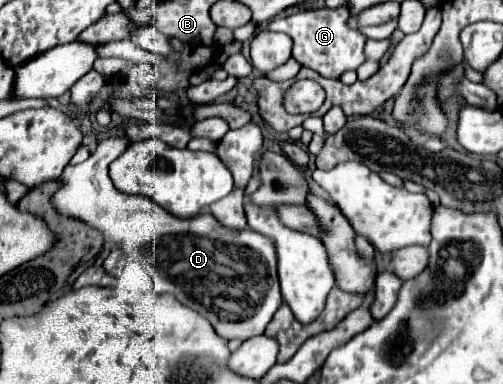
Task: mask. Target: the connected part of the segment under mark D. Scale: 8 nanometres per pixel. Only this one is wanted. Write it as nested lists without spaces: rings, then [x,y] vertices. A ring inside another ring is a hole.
[[[126,137],[106,139],[84,163],[68,165],[58,179],[60,187],[52,195],[54,209],[60,215],[98,229],[104,239],[122,249],[128,259],[148,269],[156,293],[172,293],[182,305],[206,317],[220,337],[246,341],[254,335],[262,335],[276,309],[282,305],[274,243],[250,229],[226,229],[214,221],[210,213],[178,219],[148,197],[118,191],[108,177],[108,163],[126,147]],[[214,285],[224,285],[224,307],[214,307],[210,295],[210,287]]]

